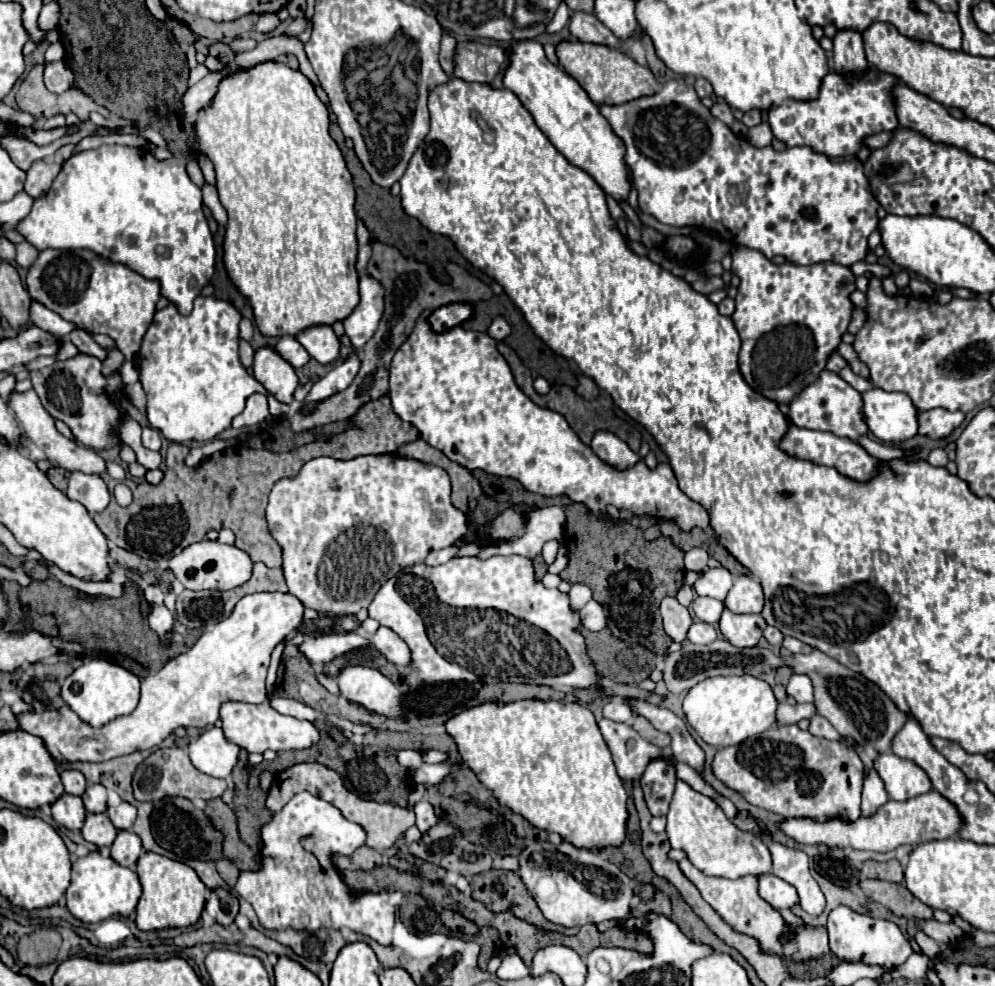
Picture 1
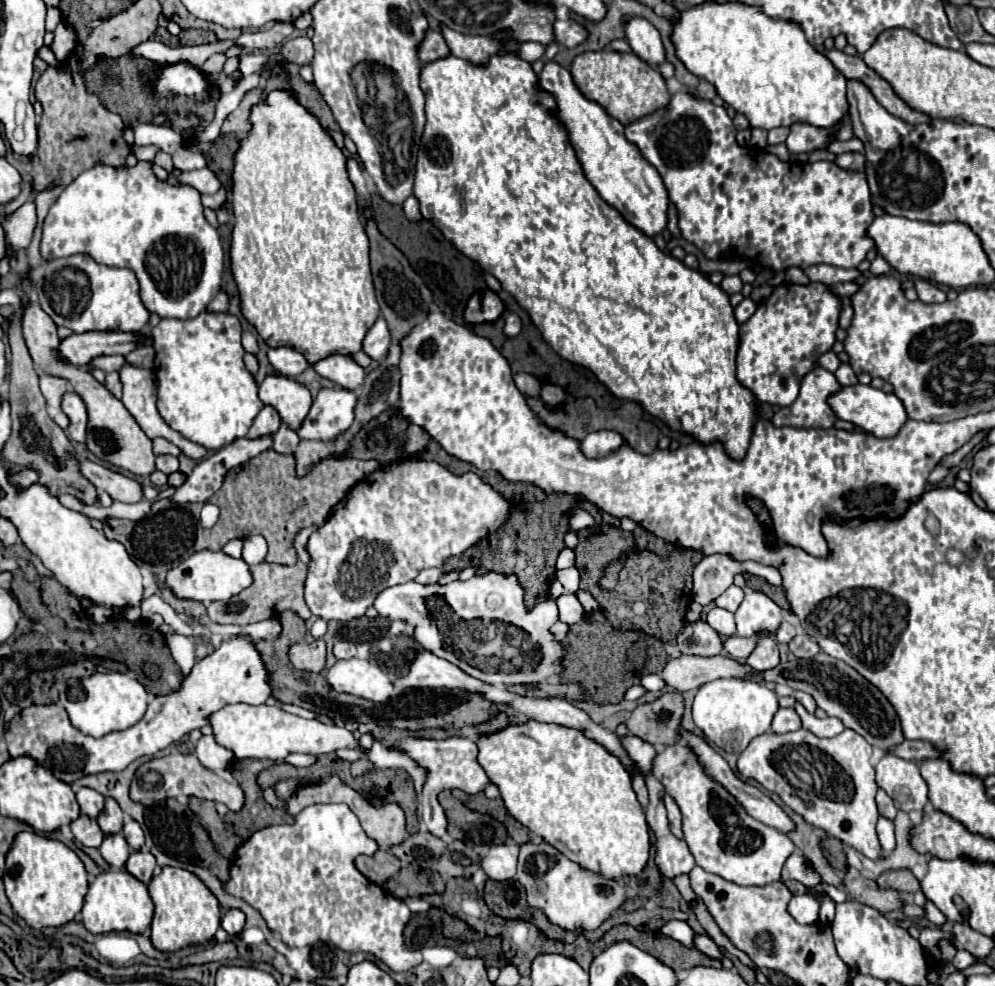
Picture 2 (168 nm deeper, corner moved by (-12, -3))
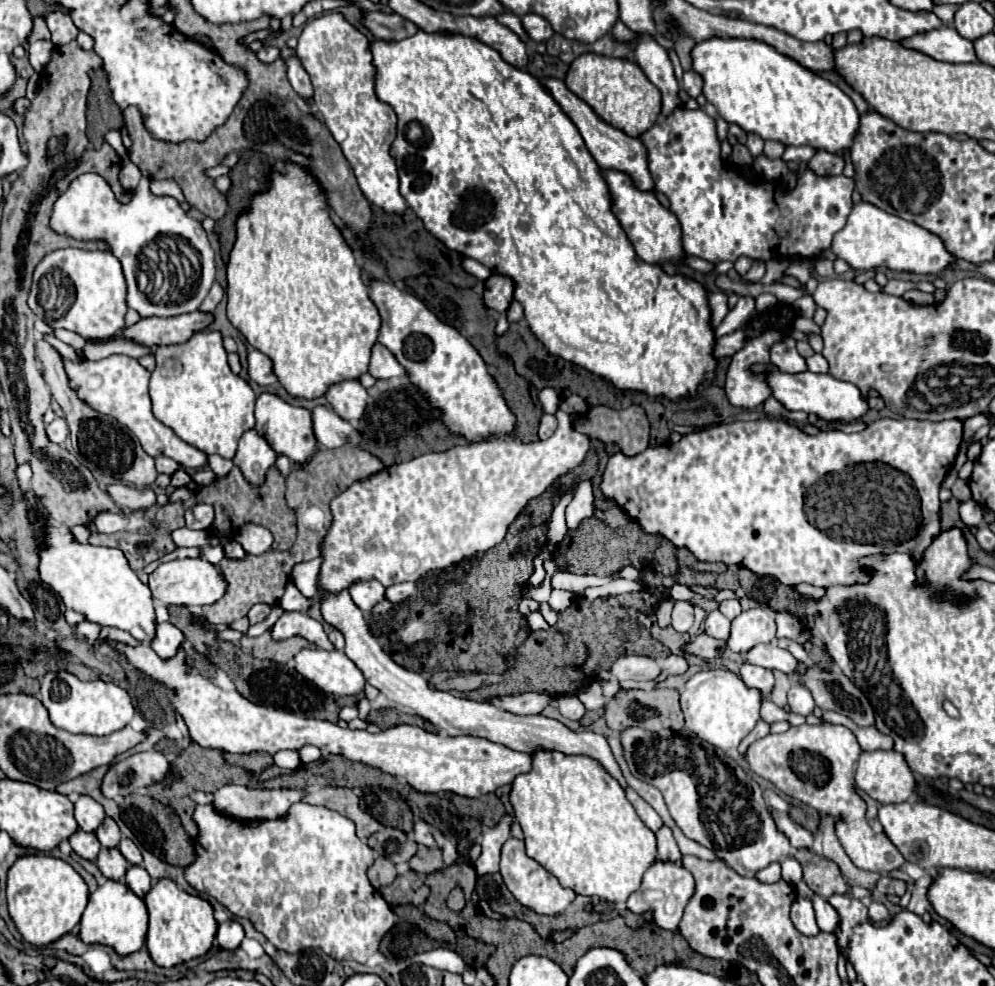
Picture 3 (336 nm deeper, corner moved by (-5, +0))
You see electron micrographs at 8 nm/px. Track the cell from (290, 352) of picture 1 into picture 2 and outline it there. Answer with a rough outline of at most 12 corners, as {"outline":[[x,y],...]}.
{"outline":[[288,346],[270,348],[268,360],[282,376],[298,376],[308,360]]}

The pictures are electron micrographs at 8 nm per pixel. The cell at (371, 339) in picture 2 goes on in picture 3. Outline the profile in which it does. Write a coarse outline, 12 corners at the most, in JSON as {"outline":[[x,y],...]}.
{"outline":[[375,343],[369,373],[375,379],[405,377],[391,351]]}

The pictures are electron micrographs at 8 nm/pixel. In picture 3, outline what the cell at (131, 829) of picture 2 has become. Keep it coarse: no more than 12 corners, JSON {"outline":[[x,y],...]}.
{"outline":[[121,839],[119,851],[131,865],[141,865],[137,845]]}

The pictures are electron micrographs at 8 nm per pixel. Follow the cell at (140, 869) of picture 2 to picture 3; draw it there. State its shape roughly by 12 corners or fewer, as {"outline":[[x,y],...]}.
{"outline":[[129,867],[125,885],[145,897],[151,877],[143,867]]}

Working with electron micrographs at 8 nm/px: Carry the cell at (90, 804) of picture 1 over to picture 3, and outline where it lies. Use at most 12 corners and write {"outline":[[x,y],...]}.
{"outline":[[113,819],[105,823],[95,831],[101,845],[109,849],[121,841],[121,831]]}

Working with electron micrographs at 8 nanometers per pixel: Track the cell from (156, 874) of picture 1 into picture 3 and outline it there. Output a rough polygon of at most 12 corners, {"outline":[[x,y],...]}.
{"outline":[[161,879],[145,895],[147,951],[175,967],[211,949],[209,901]]}

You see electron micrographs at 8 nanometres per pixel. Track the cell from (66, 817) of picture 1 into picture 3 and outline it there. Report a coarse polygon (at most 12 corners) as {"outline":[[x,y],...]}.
{"outline":[[81,831],[69,837],[79,857],[95,861],[101,845],[95,835]]}

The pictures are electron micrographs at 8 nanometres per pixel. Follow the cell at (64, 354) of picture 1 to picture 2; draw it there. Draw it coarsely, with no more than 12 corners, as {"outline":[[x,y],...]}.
{"outline":[[96,356],[90,364],[104,372],[116,372],[122,356]]}

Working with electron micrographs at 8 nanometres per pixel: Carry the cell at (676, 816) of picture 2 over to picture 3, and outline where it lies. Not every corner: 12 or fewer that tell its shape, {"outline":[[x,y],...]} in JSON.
{"outline":[[667,825],[657,833],[657,859],[677,863],[677,841]]}

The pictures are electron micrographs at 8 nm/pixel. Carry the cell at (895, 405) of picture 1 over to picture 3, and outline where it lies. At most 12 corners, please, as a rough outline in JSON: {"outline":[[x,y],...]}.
{"outline":[[811,371],[765,375],[773,397],[789,411],[825,421],[857,421],[867,401],[851,383]]}

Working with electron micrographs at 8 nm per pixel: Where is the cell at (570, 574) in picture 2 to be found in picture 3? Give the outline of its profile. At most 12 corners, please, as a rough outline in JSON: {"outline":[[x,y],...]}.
{"outline":[[555,589],[549,597],[549,609],[561,613],[575,595]]}

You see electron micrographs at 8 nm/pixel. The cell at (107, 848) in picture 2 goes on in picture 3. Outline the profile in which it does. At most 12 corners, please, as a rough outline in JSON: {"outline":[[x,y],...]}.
{"outline":[[117,849],[99,851],[95,865],[107,879],[121,881],[129,863]]}

